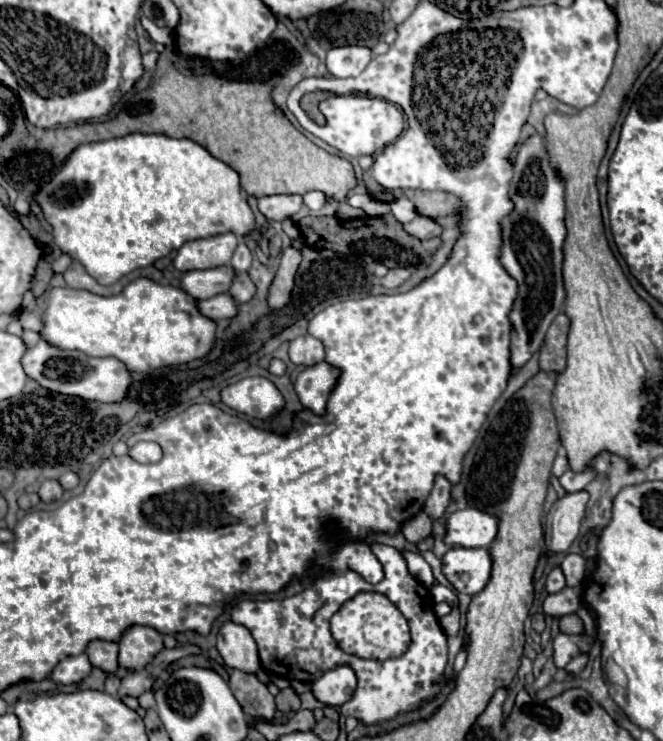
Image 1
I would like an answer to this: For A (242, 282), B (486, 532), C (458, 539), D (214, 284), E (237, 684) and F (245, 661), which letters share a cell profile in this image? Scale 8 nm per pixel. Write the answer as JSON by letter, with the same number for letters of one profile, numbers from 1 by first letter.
{"A":1,"B":2,"C":2,"D":3,"E":4,"F":5}

